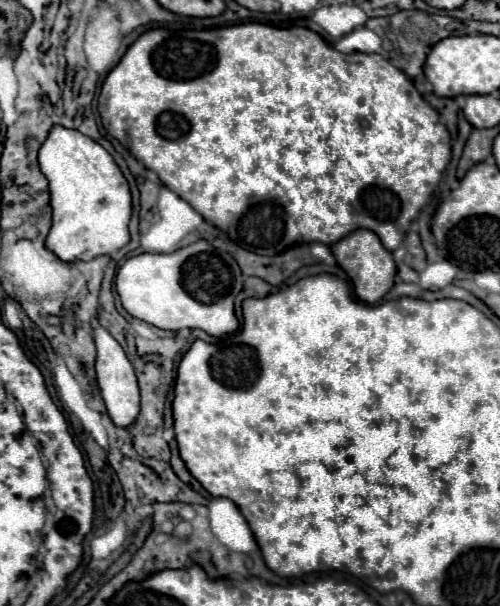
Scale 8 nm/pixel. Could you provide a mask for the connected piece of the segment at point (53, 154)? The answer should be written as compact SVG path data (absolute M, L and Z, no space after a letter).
M56 124L38 152L42 174L50 182L52 228L46 248L64 262L88 262L128 244L132 198L128 182L114 158L96 140L78 130Z

